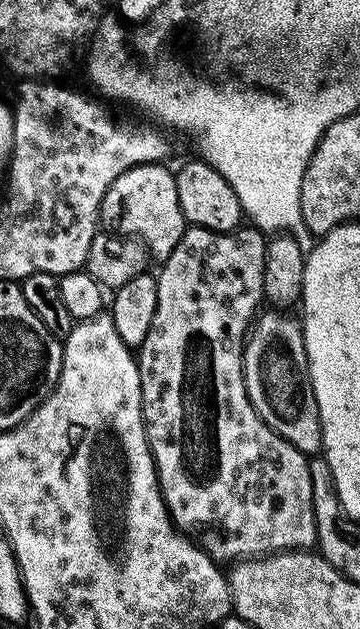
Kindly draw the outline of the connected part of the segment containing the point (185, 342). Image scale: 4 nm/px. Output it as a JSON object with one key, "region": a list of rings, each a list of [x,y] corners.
{"region":[[[242,225],[235,231],[212,231],[202,227],[186,226],[179,245],[160,264],[161,272],[156,272],[158,303],[155,305],[154,320],[147,332],[146,340],[136,356],[141,378],[141,416],[145,422],[145,436],[153,454],[153,464],[157,470],[157,480],[161,486],[161,496],[165,498],[165,508],[182,535],[189,536],[201,550],[215,561],[255,559],[266,555],[276,555],[278,551],[308,551],[316,548],[315,509],[311,493],[311,473],[309,459],[295,445],[279,437],[255,413],[247,397],[243,377],[243,353],[249,328],[259,314],[264,295],[264,261],[267,239],[252,225]]]}

